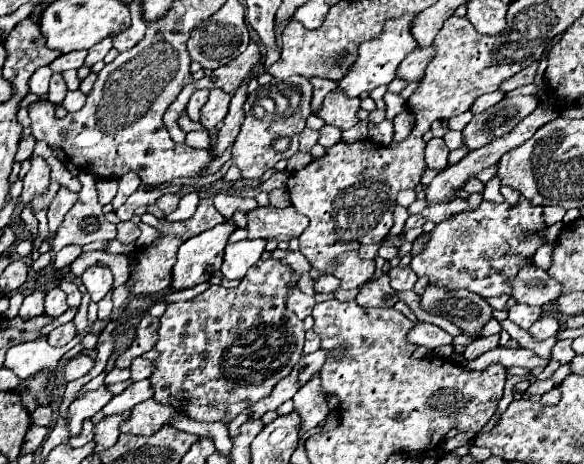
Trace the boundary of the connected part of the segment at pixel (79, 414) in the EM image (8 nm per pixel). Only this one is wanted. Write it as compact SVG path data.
M99 387L97 391L87 391L81 399L75 399L67 409L67 429L69 437L79 435L83 419L91 419L99 409L103 409L111 401L111 393L105 387Z

